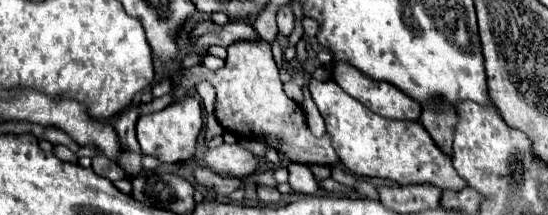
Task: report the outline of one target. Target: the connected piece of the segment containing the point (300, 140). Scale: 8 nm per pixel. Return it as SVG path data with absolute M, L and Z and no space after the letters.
M262 38L256 40L238 40L228 46L228 58L226 66L212 72L206 66L192 66L182 70L180 76L172 78L174 96L176 102L184 100L190 90L196 88L202 80L210 82L216 90L216 118L218 122L236 136L248 138L250 130L256 132L254 136L282 136L282 146L278 152L282 152L288 160L298 164L336 164L338 156L330 144L330 136L324 134L322 138L314 138L304 122L302 108L290 100L282 90L280 70L274 62L270 44Z

